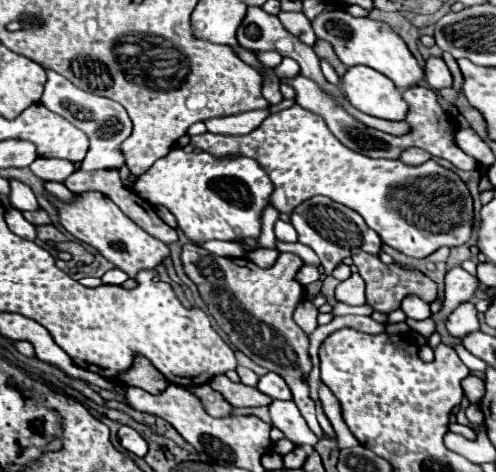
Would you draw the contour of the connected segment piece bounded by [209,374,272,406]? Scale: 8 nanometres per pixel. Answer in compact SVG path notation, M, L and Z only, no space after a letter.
M224 374L215 376L209 385L216 392L220 392L224 396L224 400L232 406L270 406L272 398L264 396L258 388L246 386L242 382L232 382Z

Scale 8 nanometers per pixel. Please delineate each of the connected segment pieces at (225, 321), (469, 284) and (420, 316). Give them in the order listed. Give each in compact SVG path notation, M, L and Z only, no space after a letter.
M186 244L180 260L186 276L198 286L202 300L230 344L258 366L282 376L310 430L316 432L316 436L324 436L306 384L306 376L312 368L308 336L292 320L292 312L302 298L302 286L296 282L296 272L304 264L302 258L296 254L280 254L274 266L260 268L248 258L222 258L196 244Z
M452 268L446 274L446 302L444 308L438 314L432 314L431 318L437 323L438 321L446 321L452 308L464 300L472 300L474 292L480 288L480 280L472 274L468 274L464 268Z
M406 296L404 302L402 302L402 310L412 320L426 320L426 318L430 318L430 306L424 300L420 300L418 296Z

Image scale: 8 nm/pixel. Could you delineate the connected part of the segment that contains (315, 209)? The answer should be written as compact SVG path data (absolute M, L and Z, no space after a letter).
M314 196L310 200L304 200L290 216L292 226L298 232L298 240L306 246L310 246L316 256L320 258L320 264L324 266L326 274L332 274L332 270L344 260L358 252L368 252L378 256L382 250L382 240L372 232L360 214L352 212L350 208L344 208L342 204L336 204L324 196Z

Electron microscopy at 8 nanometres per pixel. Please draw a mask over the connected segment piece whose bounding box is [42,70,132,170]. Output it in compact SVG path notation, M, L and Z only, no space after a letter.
M46 70L46 88L42 94L42 104L48 110L54 110L68 122L72 122L76 128L80 128L90 138L90 150L82 162L82 170L102 170L102 168L118 168L124 164L120 154L120 144L130 136L132 122L128 118L128 112L110 98L100 98L96 94L84 92L76 88L72 82L68 82L64 76L56 74L54 70Z

